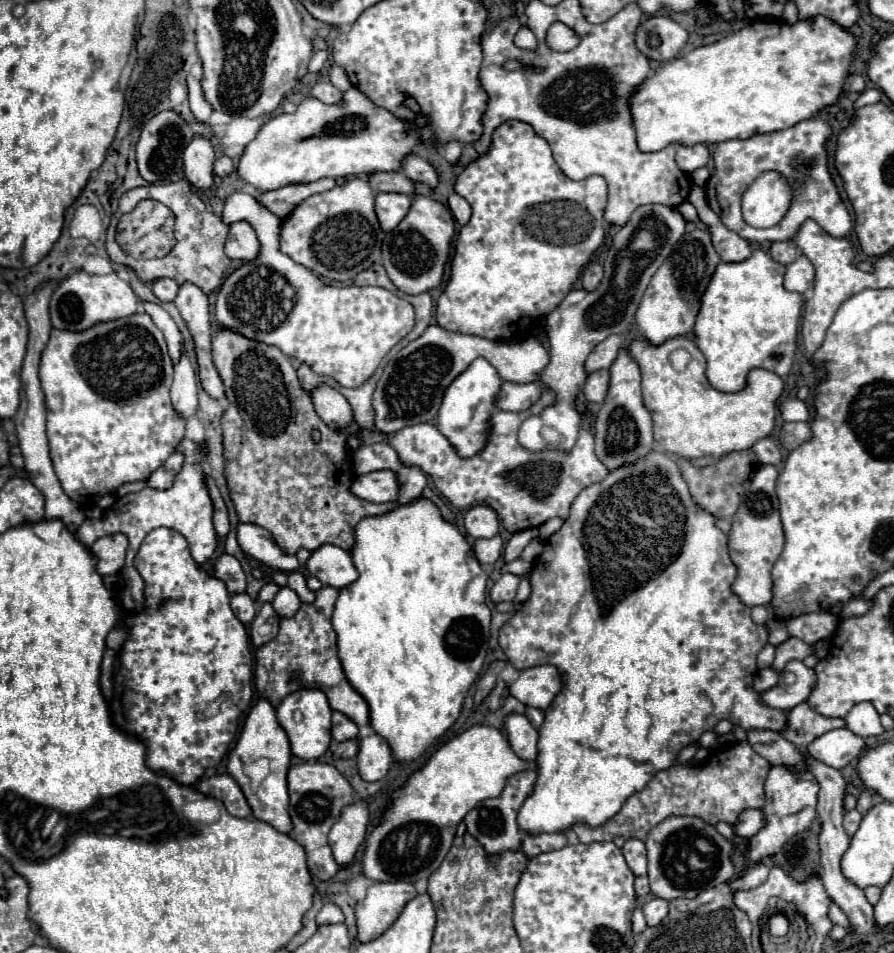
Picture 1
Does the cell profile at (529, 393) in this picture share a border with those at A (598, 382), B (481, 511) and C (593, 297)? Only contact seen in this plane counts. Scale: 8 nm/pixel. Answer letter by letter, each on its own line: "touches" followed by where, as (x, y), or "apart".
A: apart
B: apart
C: touches (543, 383)

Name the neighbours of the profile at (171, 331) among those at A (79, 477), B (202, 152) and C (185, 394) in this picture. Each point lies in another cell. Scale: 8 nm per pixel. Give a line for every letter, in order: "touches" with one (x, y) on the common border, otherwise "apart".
A: touches (162, 334)
B: apart
C: touches (179, 354)

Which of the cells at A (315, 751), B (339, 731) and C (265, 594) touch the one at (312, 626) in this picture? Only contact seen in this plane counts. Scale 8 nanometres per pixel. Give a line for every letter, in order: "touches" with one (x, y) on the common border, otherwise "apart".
A: touches (308, 688)
B: touches (348, 718)
C: apart

